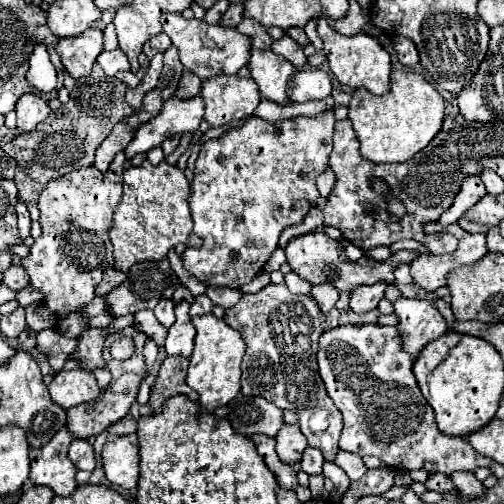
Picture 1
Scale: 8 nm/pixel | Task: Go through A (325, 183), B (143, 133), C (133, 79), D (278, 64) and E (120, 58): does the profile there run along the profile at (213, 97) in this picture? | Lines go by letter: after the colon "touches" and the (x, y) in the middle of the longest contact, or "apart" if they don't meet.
A: apart
B: touches (203, 105)
C: apart
D: touches (256, 86)
E: apart

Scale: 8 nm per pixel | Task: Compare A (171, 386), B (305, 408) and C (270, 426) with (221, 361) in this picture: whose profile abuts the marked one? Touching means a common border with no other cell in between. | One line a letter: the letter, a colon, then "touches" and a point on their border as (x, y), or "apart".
A: touches (187, 383)
B: touches (244, 350)
C: touches (232, 399)

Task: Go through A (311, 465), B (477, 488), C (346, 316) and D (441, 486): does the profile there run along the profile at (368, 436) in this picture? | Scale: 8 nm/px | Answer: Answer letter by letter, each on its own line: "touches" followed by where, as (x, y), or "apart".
A: apart
B: touches (461, 470)
C: touches (357, 324)
D: touches (441, 473)

